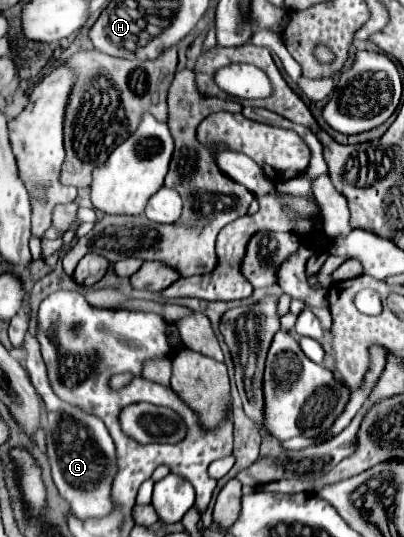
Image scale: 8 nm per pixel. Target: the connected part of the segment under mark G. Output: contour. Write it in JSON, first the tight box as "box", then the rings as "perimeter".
{"box":[23,333,117,519],"perimeter":[[[29,333],[25,335],[23,347],[27,349],[25,369],[47,409],[45,439],[47,439],[47,457],[49,457],[55,487],[59,489],[59,495],[69,503],[71,513],[77,519],[107,517],[117,507],[111,497],[113,479],[117,475],[117,455],[115,455],[113,439],[111,439],[107,427],[99,421],[99,417],[59,399],[53,393],[45,363],[39,353],[39,343],[33,335],[29,335]]]}

